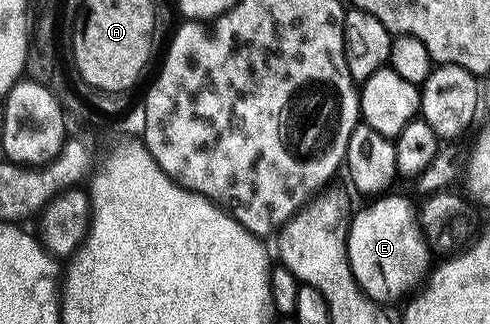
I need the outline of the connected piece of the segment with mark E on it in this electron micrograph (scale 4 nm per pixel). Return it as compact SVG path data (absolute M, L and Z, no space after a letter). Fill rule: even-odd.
M384 194L373 199L369 208L364 208L353 215L348 226L348 261L352 267L354 278L361 290L371 300L381 306L389 306L395 300L400 300L420 279L423 281L429 275L428 252L429 241L424 239L424 231L420 229L417 209L404 196Z

